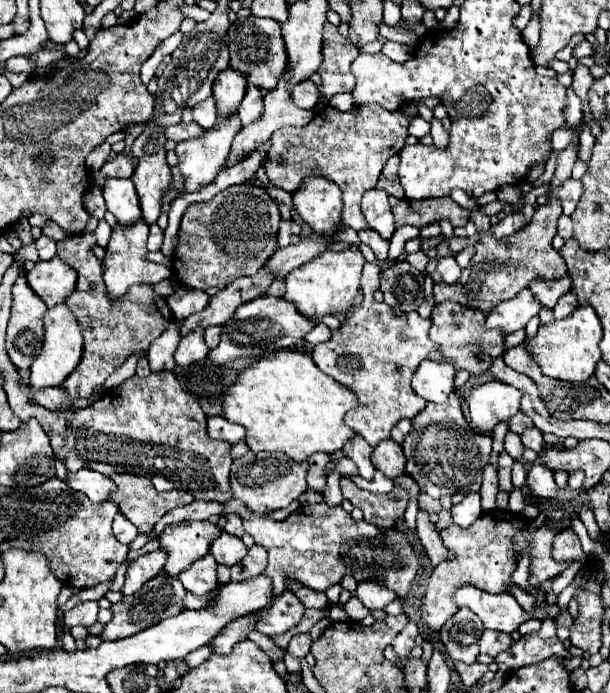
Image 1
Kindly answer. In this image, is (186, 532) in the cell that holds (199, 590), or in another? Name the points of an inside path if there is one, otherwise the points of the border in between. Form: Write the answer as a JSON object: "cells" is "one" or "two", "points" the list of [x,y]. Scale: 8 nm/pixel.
{"cells":"two","points":[[178,576],[178,574],[193,566],[194,562],[197,562],[209,553]]}

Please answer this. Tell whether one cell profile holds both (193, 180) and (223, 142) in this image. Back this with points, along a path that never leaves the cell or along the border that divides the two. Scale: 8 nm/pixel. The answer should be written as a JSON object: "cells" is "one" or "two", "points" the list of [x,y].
{"cells":"one","points":[[211,162]]}

